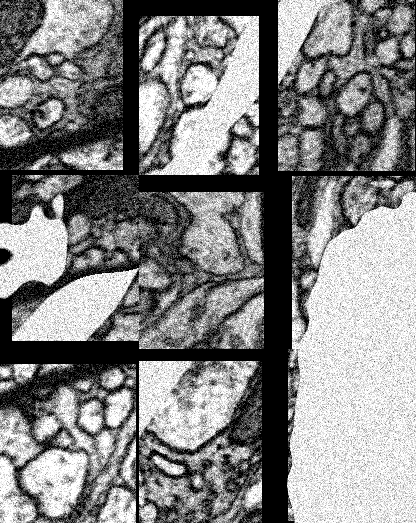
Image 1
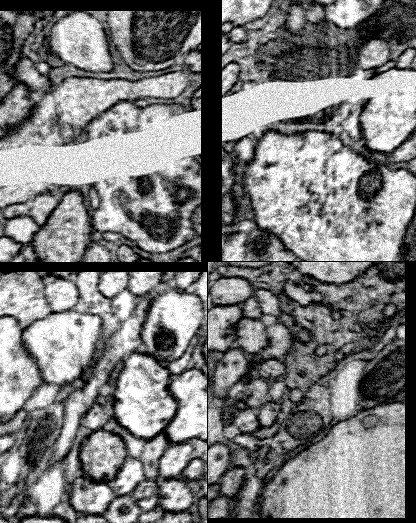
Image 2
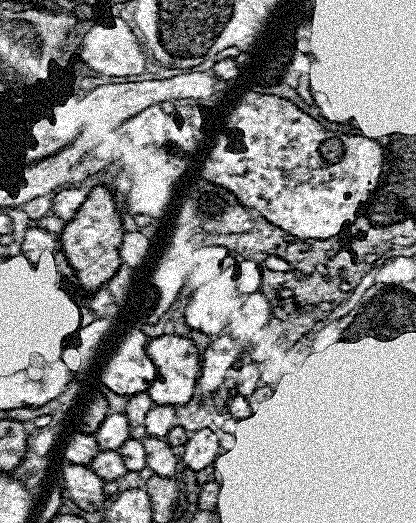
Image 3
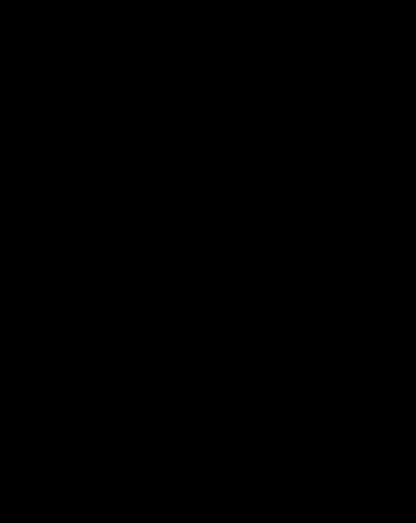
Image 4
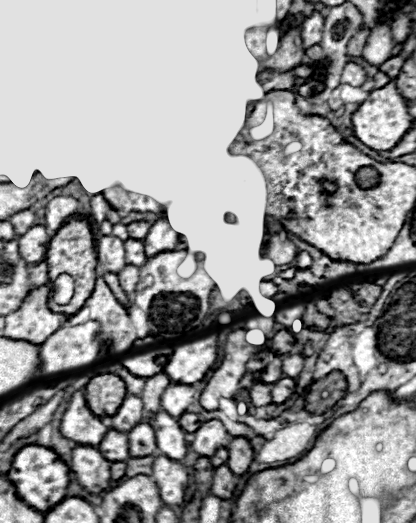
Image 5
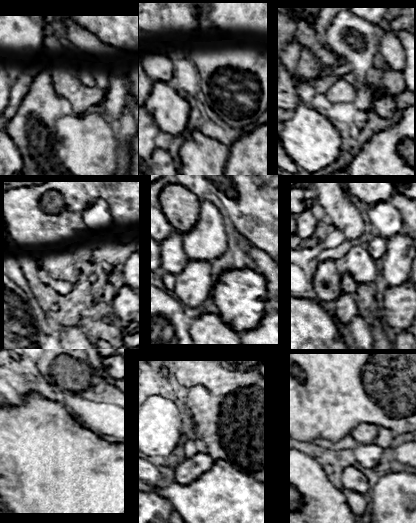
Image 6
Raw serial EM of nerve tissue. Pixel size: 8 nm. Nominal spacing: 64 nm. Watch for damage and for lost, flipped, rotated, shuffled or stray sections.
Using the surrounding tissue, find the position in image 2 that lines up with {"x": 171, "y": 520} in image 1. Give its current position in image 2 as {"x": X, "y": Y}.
{"x": 303, "y": 342}

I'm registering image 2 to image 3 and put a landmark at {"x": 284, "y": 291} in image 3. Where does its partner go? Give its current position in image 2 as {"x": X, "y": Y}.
{"x": 307, "y": 328}

